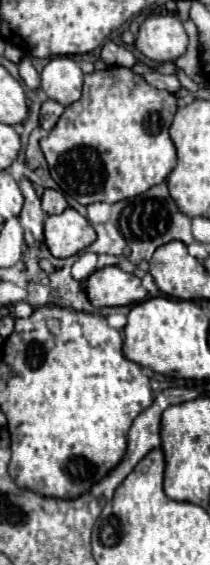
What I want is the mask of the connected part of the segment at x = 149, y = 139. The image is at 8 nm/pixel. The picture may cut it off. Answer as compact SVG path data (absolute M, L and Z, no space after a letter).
M112 66L102 72L92 72L84 76L82 98L66 106L58 124L52 132L42 138L42 152L50 166L54 182L64 194L72 196L80 204L88 206L92 202L120 202L148 188L164 182L176 166L176 148L170 140L168 128L176 114L176 96L148 86L140 76L122 66Z

